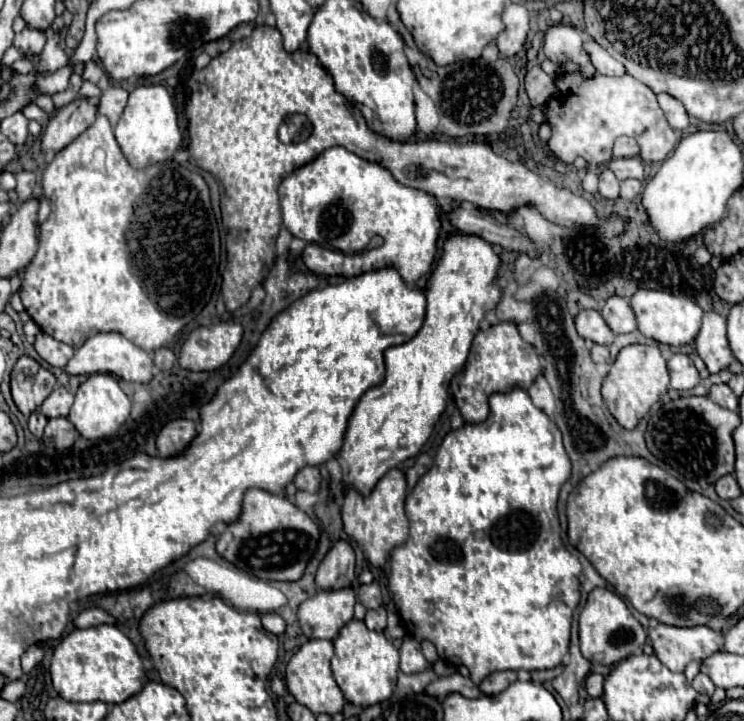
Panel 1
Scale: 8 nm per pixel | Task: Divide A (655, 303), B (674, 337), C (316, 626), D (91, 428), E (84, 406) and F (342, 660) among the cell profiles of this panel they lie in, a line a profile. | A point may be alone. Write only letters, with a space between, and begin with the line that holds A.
A B
C
D E
F

